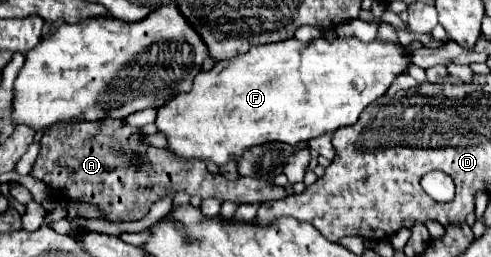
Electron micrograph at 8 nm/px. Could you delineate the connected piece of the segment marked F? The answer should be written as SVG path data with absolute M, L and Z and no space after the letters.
M320 37L312 39L310 43L286 39L270 45L256 45L250 47L250 51L244 55L218 61L210 71L200 71L194 79L192 91L178 93L174 99L156 109L156 127L166 137L166 149L176 157L184 161L212 161L222 167L228 161L238 159L242 151L254 145L272 141L296 145L300 141L332 133L338 127L354 125L360 113L372 101L382 97L394 77L404 73L406 67L406 51L384 41L362 43L354 37L336 37L332 41L326 41Z

